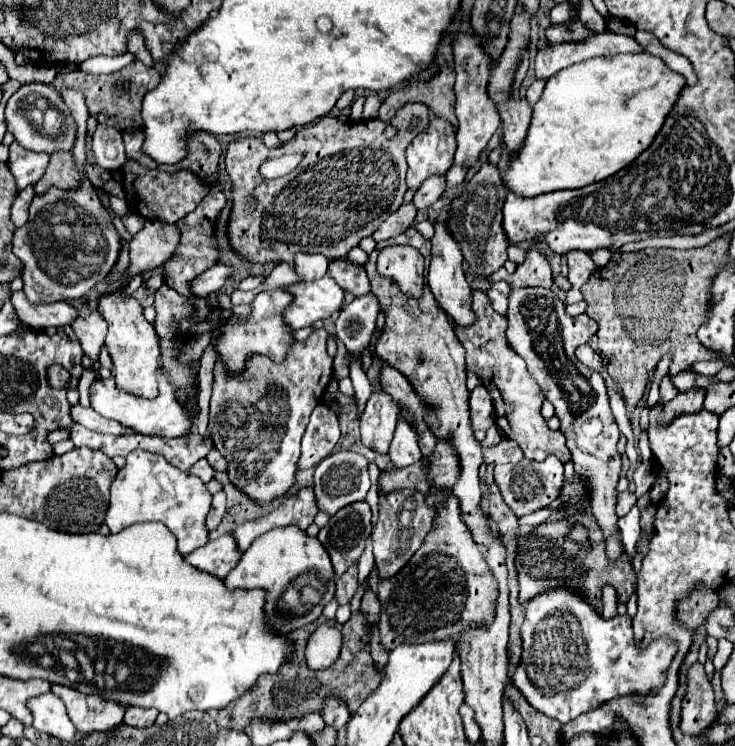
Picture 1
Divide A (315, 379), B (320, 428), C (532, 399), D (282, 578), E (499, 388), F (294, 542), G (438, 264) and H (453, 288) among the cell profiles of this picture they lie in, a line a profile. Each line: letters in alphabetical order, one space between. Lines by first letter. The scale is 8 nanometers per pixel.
A
B
C E
D F
G H

